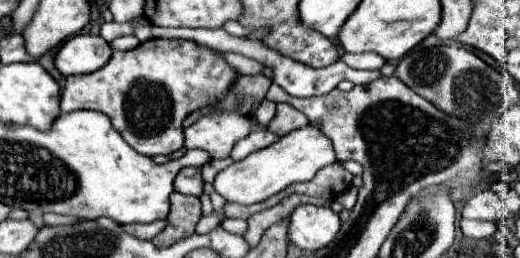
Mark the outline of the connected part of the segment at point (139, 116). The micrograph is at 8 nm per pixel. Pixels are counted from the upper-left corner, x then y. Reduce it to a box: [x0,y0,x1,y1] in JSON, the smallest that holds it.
[60,38,238,156]

